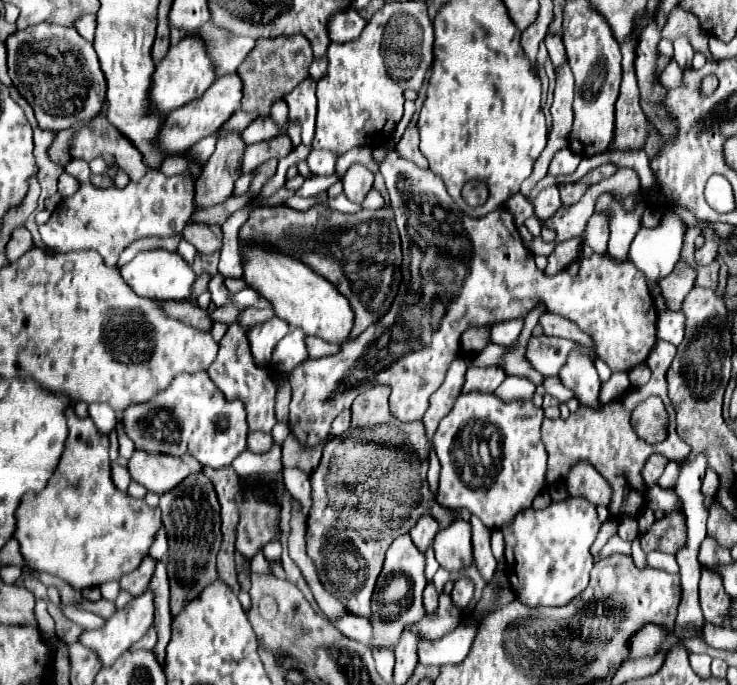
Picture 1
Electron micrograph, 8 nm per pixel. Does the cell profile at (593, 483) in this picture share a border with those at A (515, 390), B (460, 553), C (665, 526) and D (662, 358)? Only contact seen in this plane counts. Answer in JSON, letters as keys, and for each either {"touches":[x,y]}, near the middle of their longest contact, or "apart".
{"A":"apart","B":"apart","C":"apart","D":{"touches":[597,472]}}

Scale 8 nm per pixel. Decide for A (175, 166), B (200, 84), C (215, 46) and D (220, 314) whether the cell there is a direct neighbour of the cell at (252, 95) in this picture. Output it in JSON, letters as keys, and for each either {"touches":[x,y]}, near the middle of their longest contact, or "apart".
{"A":"apart","B":"apart","C":{"touches":[247,56]},"D":"apart"}

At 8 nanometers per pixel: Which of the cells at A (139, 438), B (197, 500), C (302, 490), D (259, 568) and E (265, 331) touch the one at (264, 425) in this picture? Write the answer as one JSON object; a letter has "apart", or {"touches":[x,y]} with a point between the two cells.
{"A":{"touches":[230,397]},"B":"apart","C":"apart","D":"apart","E":{"touches":[251,351]}}

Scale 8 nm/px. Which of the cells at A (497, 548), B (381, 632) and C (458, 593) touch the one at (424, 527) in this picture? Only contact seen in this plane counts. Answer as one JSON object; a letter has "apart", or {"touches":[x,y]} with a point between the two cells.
{"A":"apart","B":{"touches":[415,544]},"C":"apart"}

